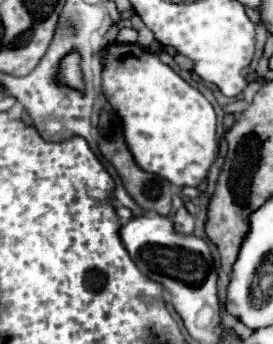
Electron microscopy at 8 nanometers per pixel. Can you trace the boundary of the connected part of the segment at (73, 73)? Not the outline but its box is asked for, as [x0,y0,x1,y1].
[60,54,84,86]

